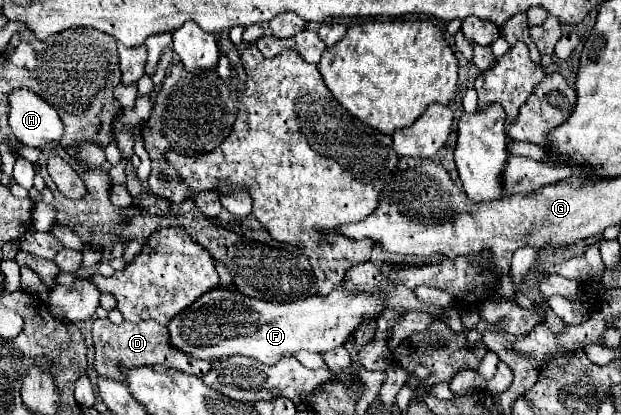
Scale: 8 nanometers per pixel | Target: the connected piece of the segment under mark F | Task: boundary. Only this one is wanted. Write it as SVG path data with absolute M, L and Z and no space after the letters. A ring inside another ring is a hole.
M341 285L335 289L335 295L307 297L291 303L271 303L251 299L239 291L215 289L213 293L205 293L201 301L195 301L191 309L177 313L169 321L167 329L171 347L195 359L217 361L245 355L263 365L275 365L281 357L295 355L301 349L325 353L345 345L347 337L361 321L373 319L381 313L383 299L379 295L367 297L367 293L359 293L355 297L347 297Z

